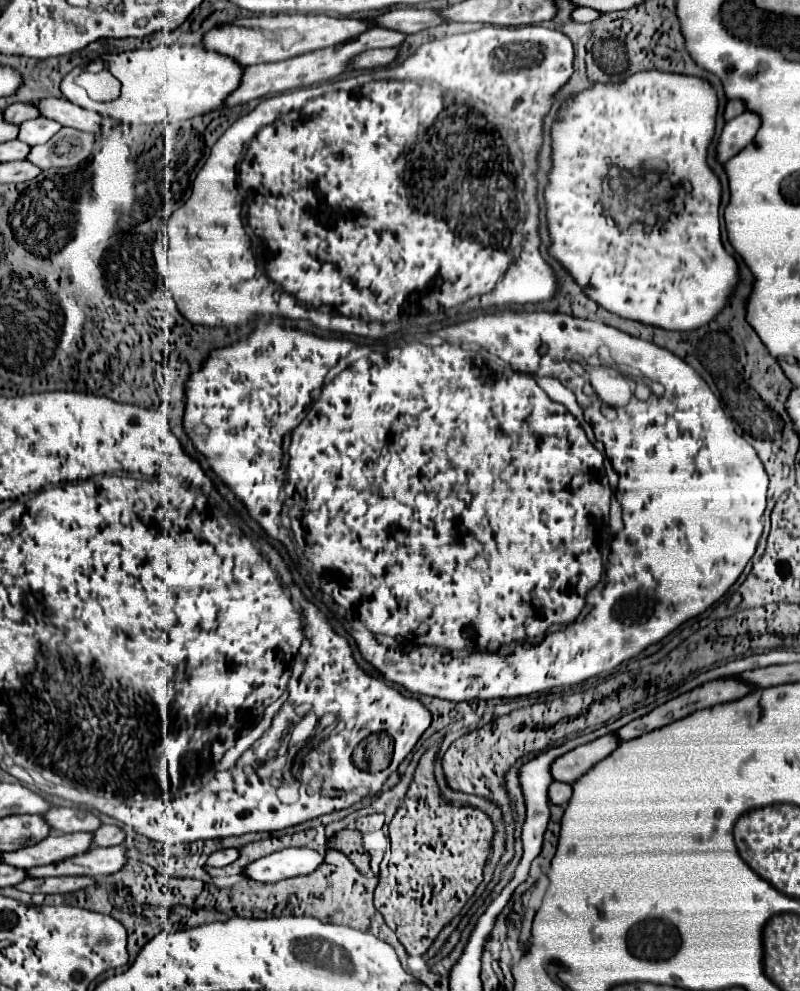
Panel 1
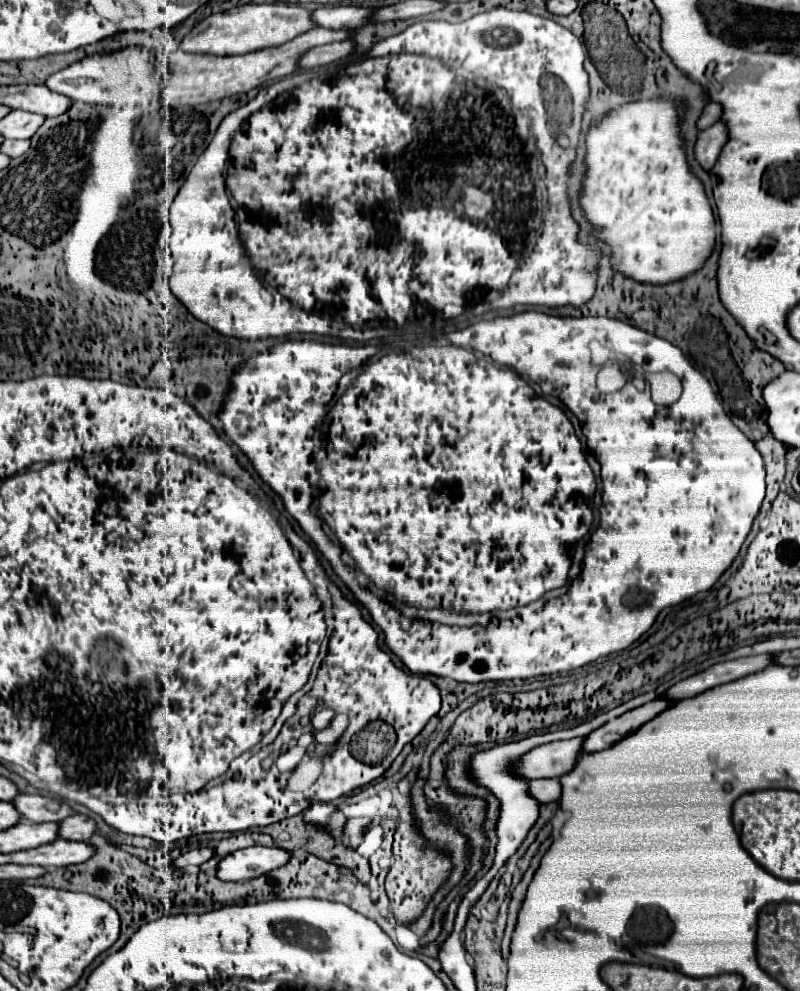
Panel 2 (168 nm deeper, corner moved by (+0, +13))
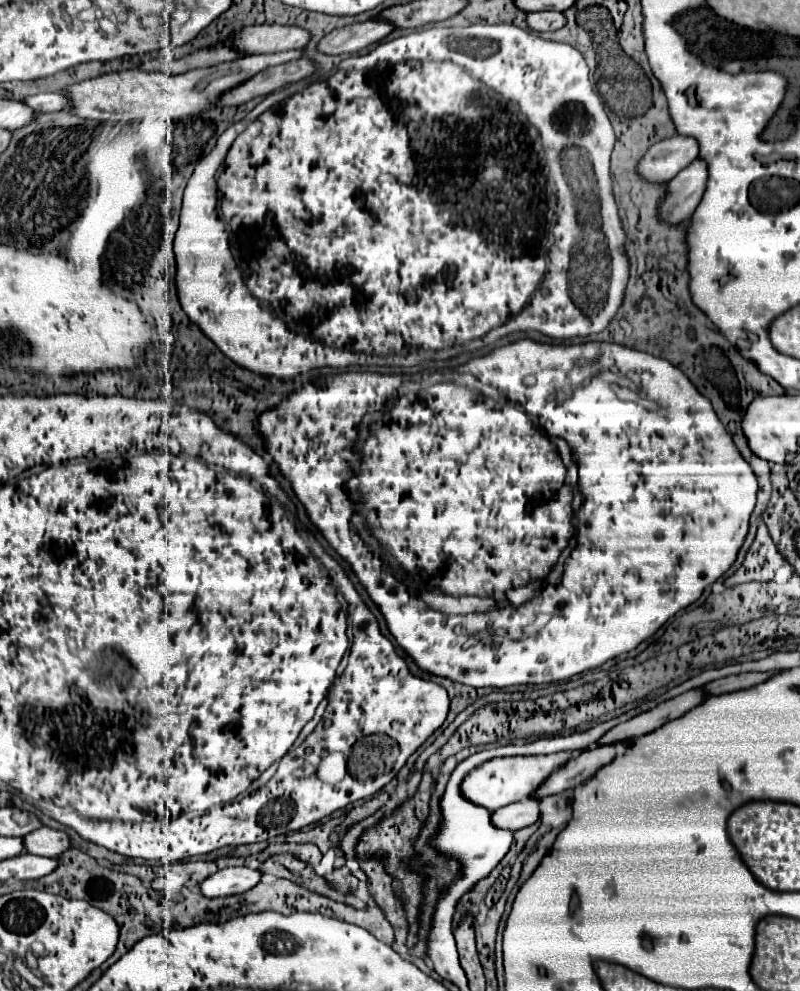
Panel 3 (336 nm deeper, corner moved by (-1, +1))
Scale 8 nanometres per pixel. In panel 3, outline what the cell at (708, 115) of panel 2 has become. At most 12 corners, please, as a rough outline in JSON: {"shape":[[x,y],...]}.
{"shape":[[675,134],[639,162],[653,182],[671,180],[699,156],[699,142]]}

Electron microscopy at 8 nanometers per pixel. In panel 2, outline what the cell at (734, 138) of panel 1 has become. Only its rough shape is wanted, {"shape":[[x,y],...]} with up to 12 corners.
{"shape":[[716,122],[698,134],[694,158],[712,170],[728,132]]}

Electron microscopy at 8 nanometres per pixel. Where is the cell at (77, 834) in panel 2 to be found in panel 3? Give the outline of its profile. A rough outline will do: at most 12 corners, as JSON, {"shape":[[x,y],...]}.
{"shape":[[43,826],[25,836],[29,854],[59,858],[65,832]]}

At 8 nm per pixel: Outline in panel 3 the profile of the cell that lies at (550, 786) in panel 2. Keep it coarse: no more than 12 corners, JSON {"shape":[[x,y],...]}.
{"shape":[[537,798],[493,812],[499,828],[521,830],[539,818]]}

